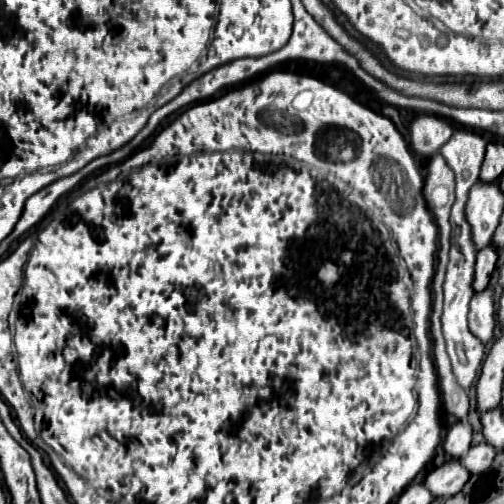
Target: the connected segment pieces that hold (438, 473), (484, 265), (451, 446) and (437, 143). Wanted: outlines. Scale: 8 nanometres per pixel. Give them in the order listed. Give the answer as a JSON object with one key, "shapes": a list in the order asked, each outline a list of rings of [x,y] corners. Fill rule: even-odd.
{"shapes":[[[[449,459],[427,475],[425,485],[435,497],[451,497],[463,489],[467,479],[469,469],[461,465],[461,459]]],[[[489,243],[485,249],[481,249],[481,253],[477,253],[477,265],[475,265],[475,281],[473,281],[473,289],[481,291],[489,285],[489,277],[495,269],[497,263],[497,249],[493,243]]],[[[459,419],[455,421],[445,437],[445,451],[451,457],[463,457],[473,441],[473,429],[467,423],[467,419]]],[[[423,113],[411,125],[411,145],[423,157],[433,157],[441,145],[451,137],[453,127],[437,115]]]]}

